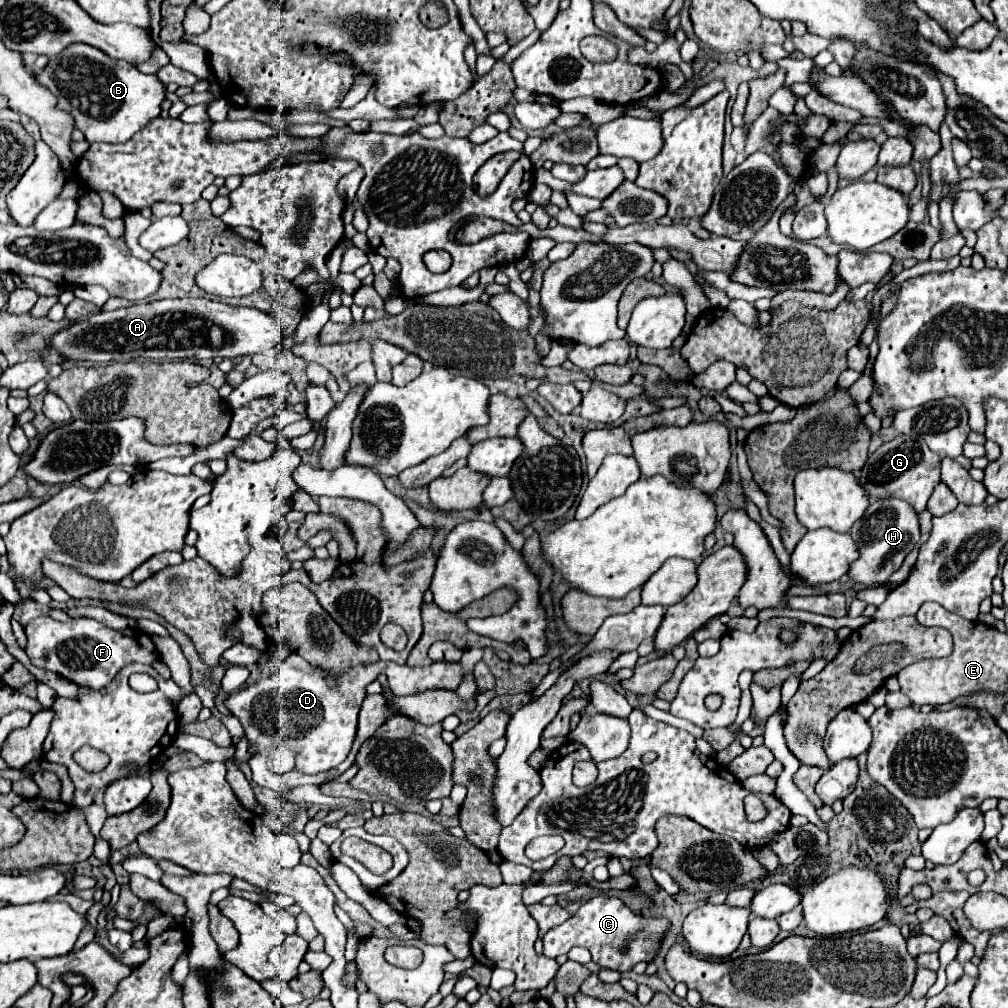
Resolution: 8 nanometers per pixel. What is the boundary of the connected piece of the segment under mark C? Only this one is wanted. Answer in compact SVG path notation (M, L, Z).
M596 895L590 901L586 901L574 913L572 919L564 921L562 925L552 927L544 935L544 955L558 957L562 953L568 953L574 945L580 945L580 947L590 949L594 963L598 963L602 969L626 973L636 963L640 963L640 961L650 963L658 955L658 949L660 949L668 929L670 929L670 919L634 913L618 897Z

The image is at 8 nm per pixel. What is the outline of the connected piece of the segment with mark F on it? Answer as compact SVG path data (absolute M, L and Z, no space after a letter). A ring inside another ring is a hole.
M36 617L24 627L24 631L28 637L24 651L30 657L32 665L54 671L76 685L86 685L94 689L102 689L102 685L108 685L126 663L152 663L160 657L152 639L146 633L132 631L130 635L130 629L116 631L90 617L78 617L72 621Z

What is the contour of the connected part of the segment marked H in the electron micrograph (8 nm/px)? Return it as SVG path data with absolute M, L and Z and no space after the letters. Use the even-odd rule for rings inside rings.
M880 499L870 503L862 519L858 519L850 529L852 539L860 549L860 559L850 567L850 579L854 583L886 583L888 577L902 565L904 557L920 541L920 521L918 513L902 499Z

